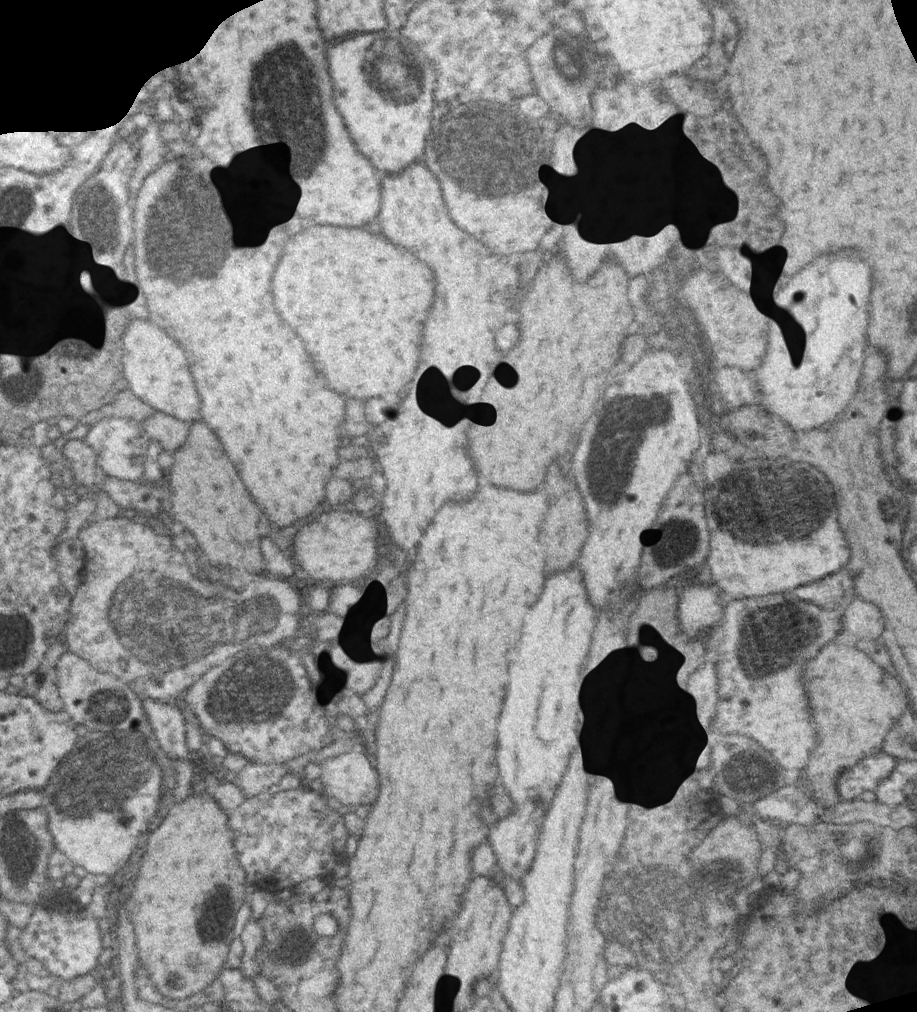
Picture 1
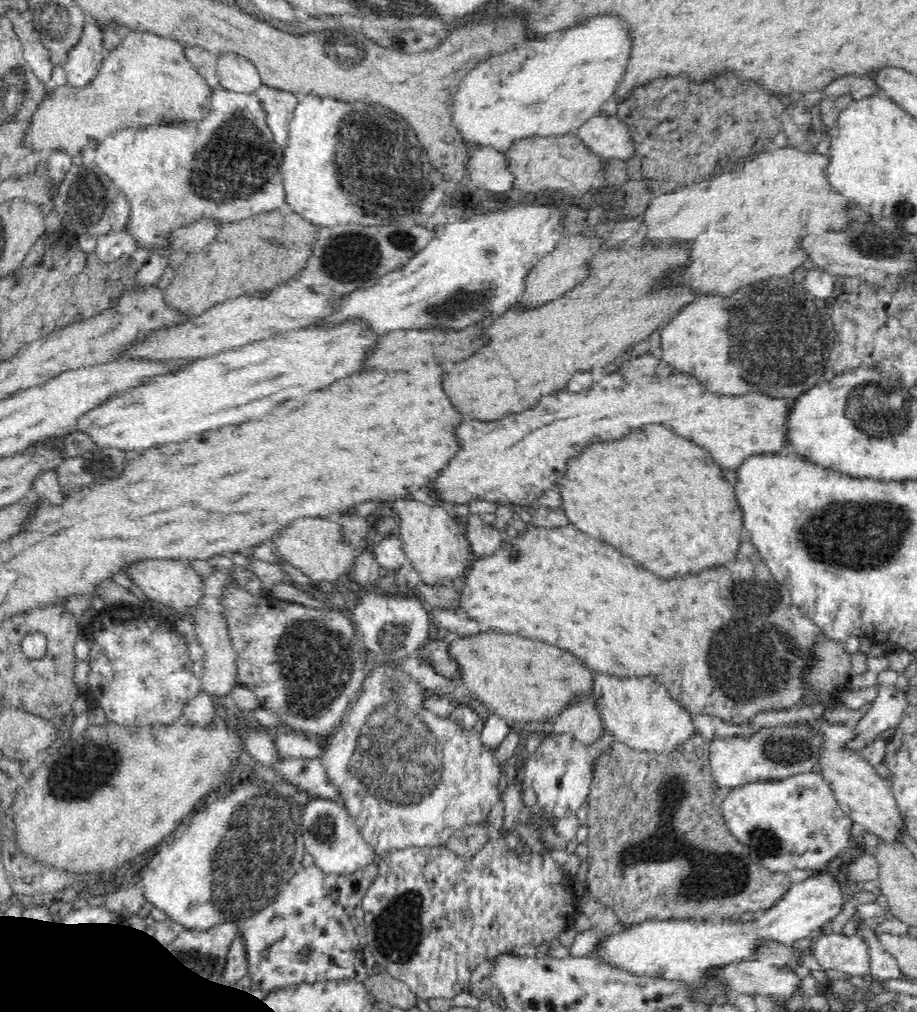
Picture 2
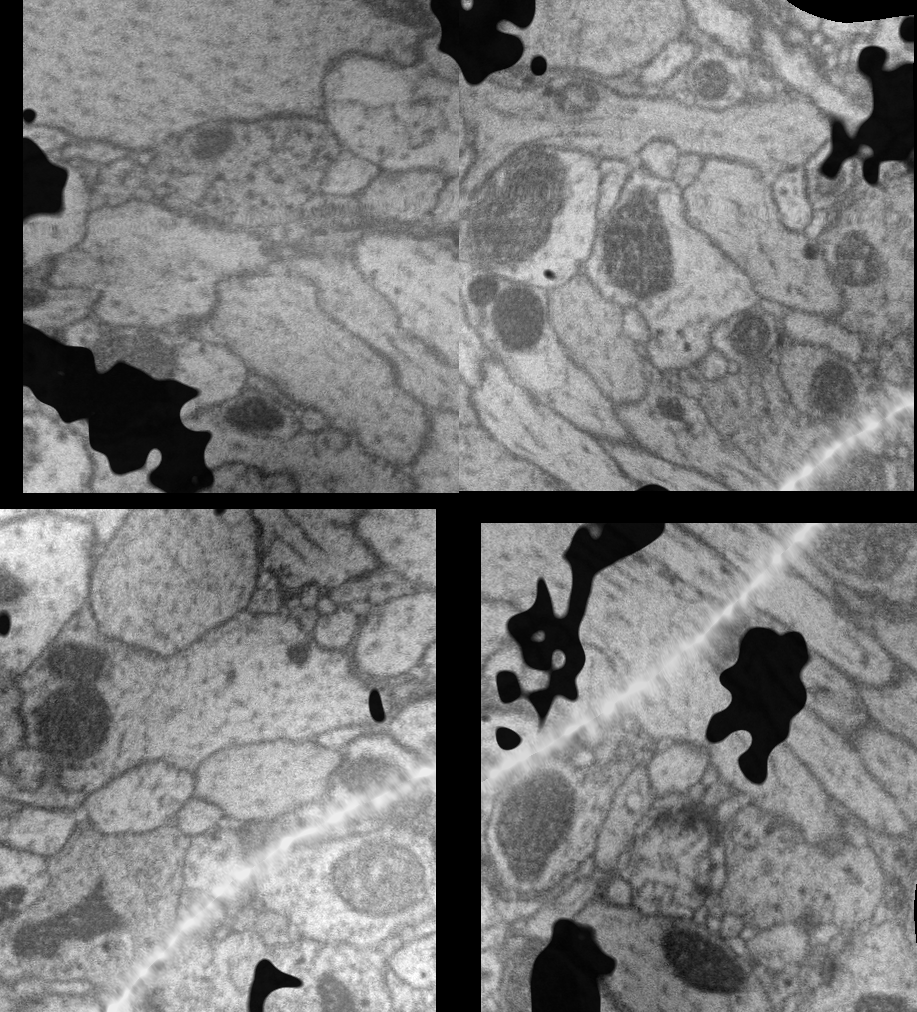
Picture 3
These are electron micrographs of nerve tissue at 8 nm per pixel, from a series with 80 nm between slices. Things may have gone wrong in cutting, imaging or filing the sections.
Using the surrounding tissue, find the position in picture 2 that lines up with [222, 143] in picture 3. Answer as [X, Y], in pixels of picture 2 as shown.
[719, 84]

